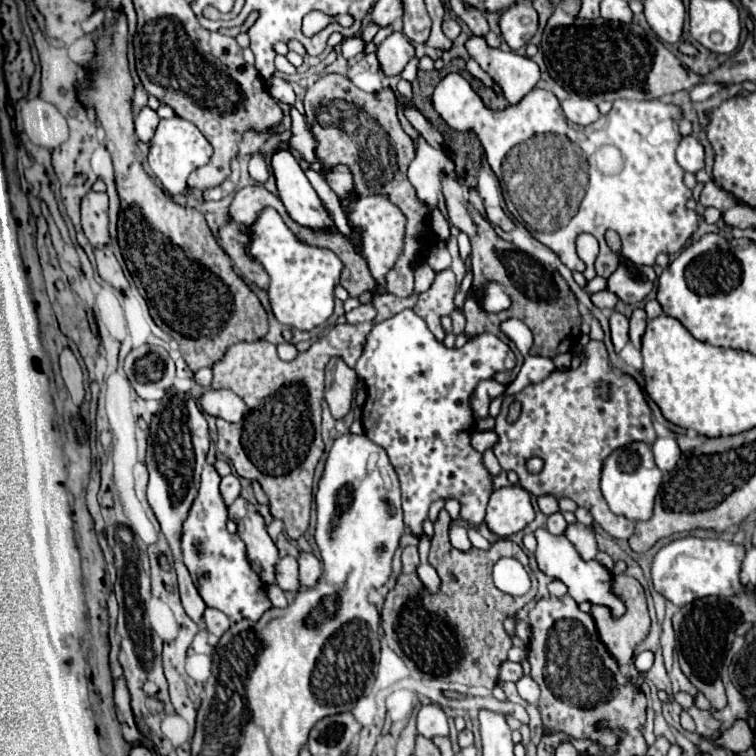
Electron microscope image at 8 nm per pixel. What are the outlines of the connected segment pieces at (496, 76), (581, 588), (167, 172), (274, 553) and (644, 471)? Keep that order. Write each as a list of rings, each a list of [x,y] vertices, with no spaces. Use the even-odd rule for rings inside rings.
[[[472,37],[466,43],[466,49],[470,57],[474,57],[490,75],[510,105],[518,103],[530,89],[536,87],[540,79],[540,69],[530,57],[522,57],[514,51],[504,53],[500,49],[490,49],[480,37]]]
[[[536,529],[534,537],[538,541],[538,547],[536,547],[536,553],[534,553],[536,561],[538,561],[538,567],[546,575],[550,575],[554,579],[560,579],[568,587],[568,595],[576,603],[590,601],[590,603],[596,603],[596,605],[606,605],[606,607],[610,607],[614,617],[620,617],[624,613],[624,603],[618,597],[614,597],[614,593],[610,589],[612,575],[608,573],[608,569],[604,569],[598,561],[582,561],[578,557],[576,549],[572,547],[572,543],[566,537],[556,537],[556,535],[548,533],[546,529]]]
[[[174,117],[170,121],[160,119],[160,125],[156,129],[156,135],[150,141],[148,163],[150,163],[150,169],[154,171],[154,175],[160,179],[160,183],[162,183],[162,187],[164,187],[164,191],[168,195],[178,195],[180,191],[184,191],[188,175],[194,169],[206,165],[210,161],[210,157],[212,157],[212,145],[198,131],[196,125],[192,125],[190,121],[180,119],[180,117]],[[158,133],[170,133],[170,137],[164,139],[164,141],[158,141]]]
[[[238,497],[230,505],[228,515],[238,525],[238,535],[246,543],[246,553],[248,553],[248,561],[252,569],[260,575],[260,579],[266,585],[274,583],[274,565],[280,557],[278,557],[278,549],[274,541],[268,535],[266,521],[258,513],[256,505]]]
[[[630,443],[626,447],[616,449],[604,463],[602,469],[602,495],[612,513],[624,515],[632,521],[646,521],[652,517],[654,497],[662,483],[662,471],[656,467],[652,459],[652,449],[646,443]]]

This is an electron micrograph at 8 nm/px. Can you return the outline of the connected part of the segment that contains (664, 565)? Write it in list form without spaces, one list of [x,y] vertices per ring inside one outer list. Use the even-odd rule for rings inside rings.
[[[684,537],[684,539],[676,539],[668,545],[664,545],[652,559],[652,585],[654,589],[666,597],[668,601],[672,601],[678,607],[684,607],[696,599],[708,597],[708,595],[716,595],[716,597],[732,597],[738,595],[742,591],[740,587],[740,565],[744,559],[744,547],[730,543],[730,541],[722,541],[722,539],[698,539],[698,537]]]

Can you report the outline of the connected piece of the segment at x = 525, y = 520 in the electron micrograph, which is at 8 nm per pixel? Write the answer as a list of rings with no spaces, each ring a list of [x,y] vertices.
[[[520,485],[496,489],[490,495],[486,509],[486,525],[498,537],[510,537],[534,521],[532,497]]]

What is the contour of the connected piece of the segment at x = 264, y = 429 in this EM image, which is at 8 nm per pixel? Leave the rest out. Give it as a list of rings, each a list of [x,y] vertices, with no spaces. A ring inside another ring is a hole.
[[[428,263],[416,267],[414,293],[406,299],[380,293],[374,301],[378,317],[372,323],[360,325],[336,325],[322,339],[318,339],[308,351],[300,353],[294,361],[282,361],[276,353],[276,345],[260,341],[242,341],[228,349],[226,357],[216,363],[212,389],[232,389],[246,403],[246,413],[240,423],[228,423],[216,419],[218,425],[218,449],[234,465],[236,473],[248,481],[258,481],[270,499],[270,513],[284,523],[286,533],[298,539],[308,529],[310,501],[312,501],[312,477],[318,459],[324,453],[320,437],[322,421],[322,397],[324,397],[324,369],[332,357],[344,359],[348,367],[354,367],[362,355],[366,335],[374,323],[380,323],[404,309],[414,309],[416,299],[434,281],[434,269]]]

